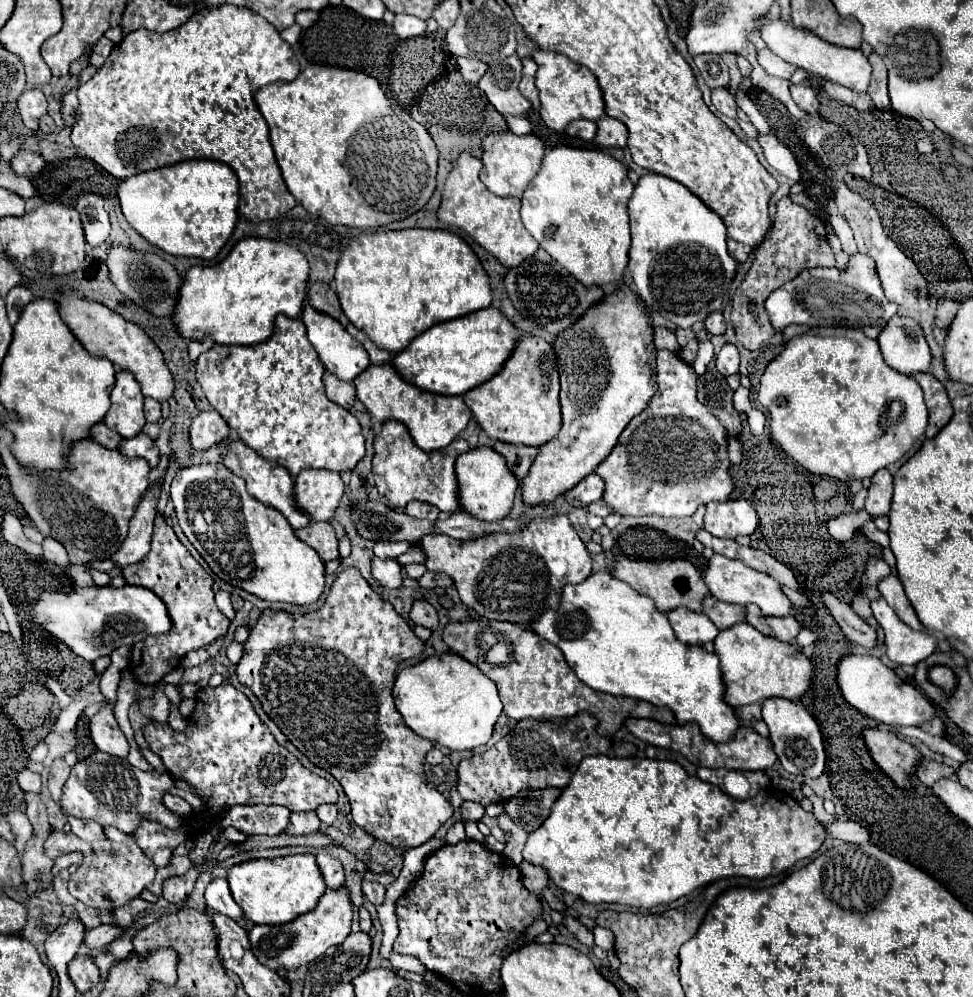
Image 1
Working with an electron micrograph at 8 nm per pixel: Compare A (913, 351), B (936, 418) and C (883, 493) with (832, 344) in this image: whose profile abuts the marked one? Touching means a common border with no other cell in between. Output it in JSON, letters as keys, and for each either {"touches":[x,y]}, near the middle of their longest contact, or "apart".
{"A":{"touches":[888,364]},"B":{"touches":[924,402]},"C":{"touches":[877,471]}}

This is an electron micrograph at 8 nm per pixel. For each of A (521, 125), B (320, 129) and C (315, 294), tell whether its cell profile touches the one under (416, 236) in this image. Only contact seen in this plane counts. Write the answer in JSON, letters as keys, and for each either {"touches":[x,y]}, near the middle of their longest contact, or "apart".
{"A":"apart","B":{"touches":[373,229]},"C":{"touches":[339,300]}}

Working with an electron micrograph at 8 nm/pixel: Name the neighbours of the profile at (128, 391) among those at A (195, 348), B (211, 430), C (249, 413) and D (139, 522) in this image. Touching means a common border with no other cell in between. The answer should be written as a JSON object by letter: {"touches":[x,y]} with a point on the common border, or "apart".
{"A":"apart","B":"apart","C":"apart","D":"apart"}

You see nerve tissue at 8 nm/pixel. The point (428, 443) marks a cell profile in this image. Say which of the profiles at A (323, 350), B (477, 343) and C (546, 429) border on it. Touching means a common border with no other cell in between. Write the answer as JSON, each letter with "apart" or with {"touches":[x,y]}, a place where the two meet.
{"A":{"touches":[361,371]},"B":{"touches":[420,387]},"C":{"touches":[467,406]}}

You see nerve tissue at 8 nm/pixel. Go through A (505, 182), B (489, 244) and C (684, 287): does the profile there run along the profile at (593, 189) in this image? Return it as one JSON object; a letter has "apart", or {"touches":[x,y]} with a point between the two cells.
{"A":{"touches":[535,175]},"B":{"touches":[524,224]},"C":{"touches":[629,226]}}

